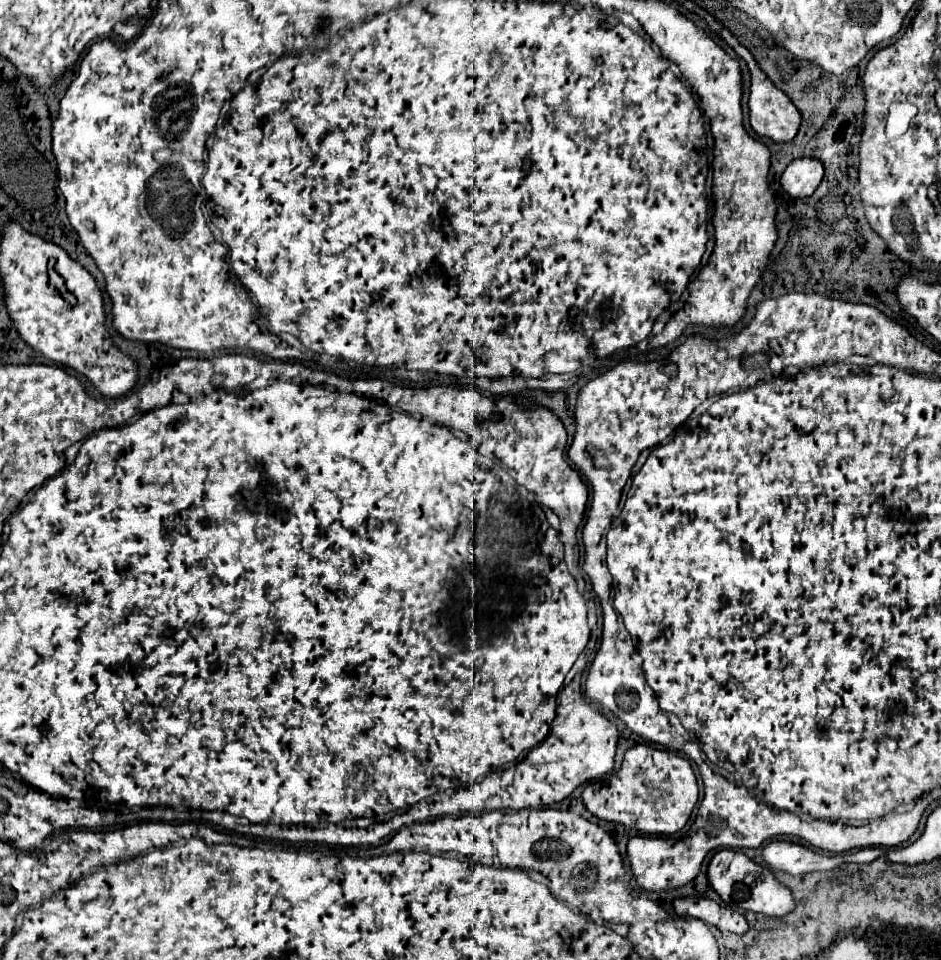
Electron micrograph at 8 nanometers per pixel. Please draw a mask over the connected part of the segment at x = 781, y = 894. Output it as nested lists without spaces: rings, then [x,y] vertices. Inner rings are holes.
[[[731,849],[717,851],[709,863],[707,875],[709,875],[713,889],[731,907],[739,907],[739,909],[755,911],[755,913],[765,913],[769,917],[783,917],[795,909],[795,901],[793,901],[791,891],[783,883],[777,881],[773,871],[757,865],[755,861],[751,861],[747,855],[743,855],[739,851],[731,851]]]

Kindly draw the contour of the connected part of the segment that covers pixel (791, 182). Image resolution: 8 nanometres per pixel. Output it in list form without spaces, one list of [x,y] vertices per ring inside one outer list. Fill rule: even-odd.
[[[795,159],[781,175],[781,185],[791,197],[811,195],[823,179],[823,163],[817,159]]]

